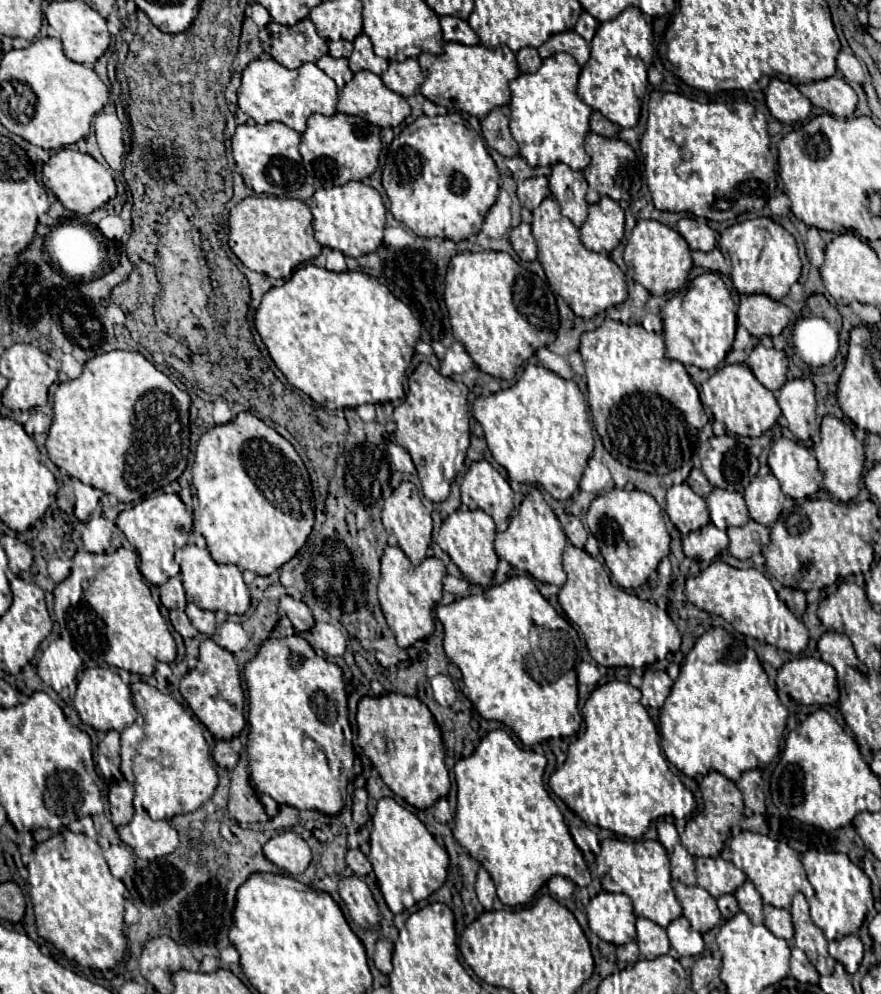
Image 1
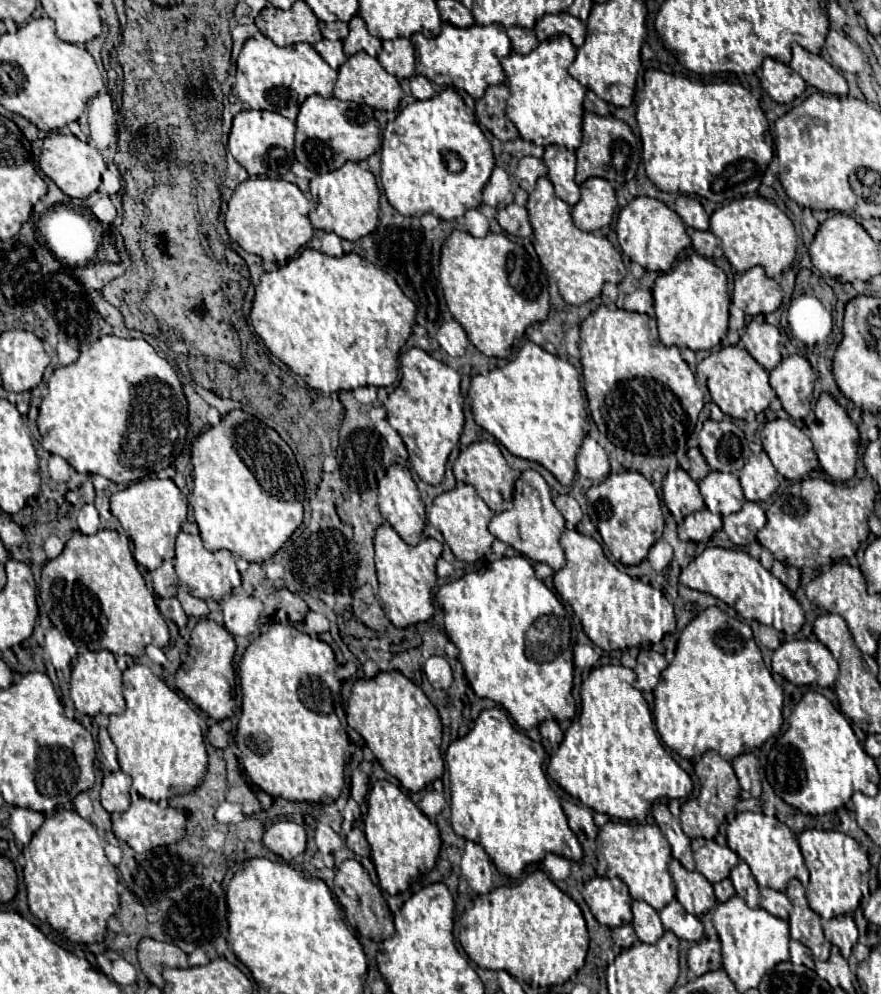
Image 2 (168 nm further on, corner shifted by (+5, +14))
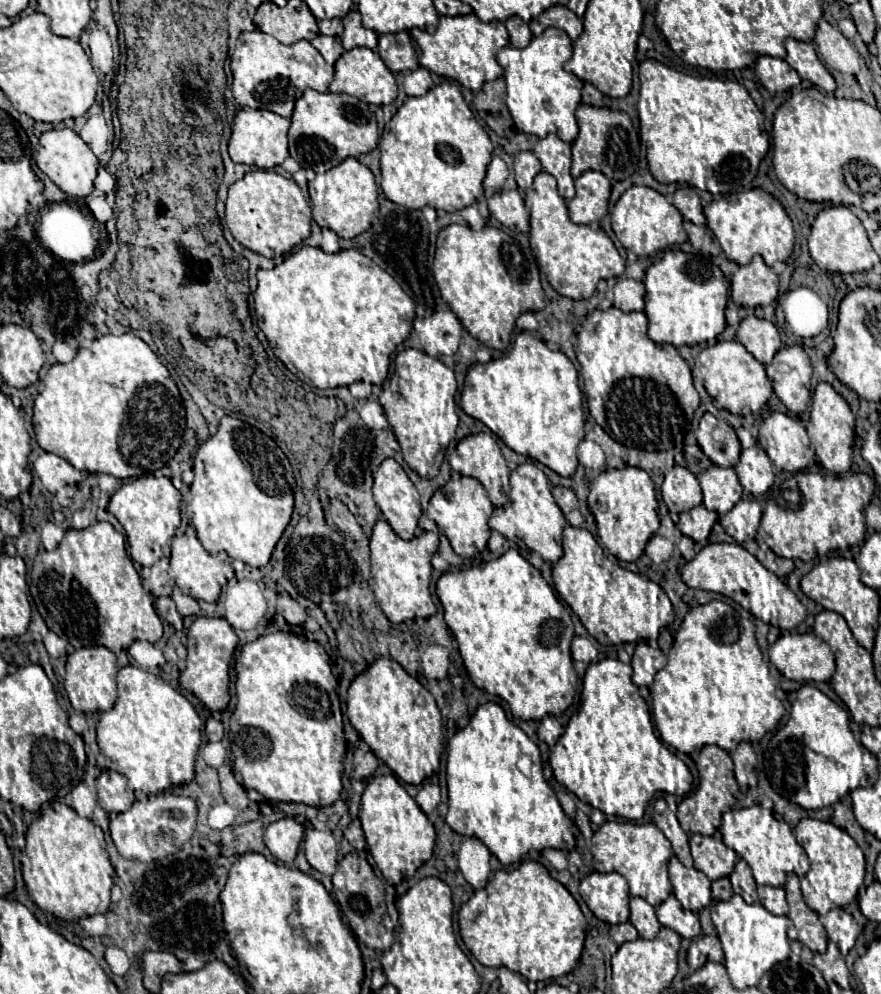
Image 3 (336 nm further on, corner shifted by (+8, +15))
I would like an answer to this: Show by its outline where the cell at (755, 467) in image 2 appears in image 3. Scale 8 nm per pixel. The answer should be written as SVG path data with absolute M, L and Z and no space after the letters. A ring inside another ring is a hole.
M758 446L742 450L738 464L734 466L740 484L744 486L746 494L760 496L774 484L772 462L766 452Z

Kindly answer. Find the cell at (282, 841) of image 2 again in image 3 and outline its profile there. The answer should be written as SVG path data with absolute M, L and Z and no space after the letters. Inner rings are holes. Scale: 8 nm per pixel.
M284 818L266 828L264 842L274 858L278 858L284 864L290 864L298 854L302 836L304 828L294 818Z

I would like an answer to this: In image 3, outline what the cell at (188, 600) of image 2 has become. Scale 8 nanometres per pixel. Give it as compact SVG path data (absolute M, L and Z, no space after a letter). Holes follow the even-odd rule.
M174 588L172 600L176 602L176 608L178 608L178 612L180 612L182 616L196 616L196 614L200 612L198 602L196 602L194 598L190 598L190 596L184 596L184 594L180 592L180 588Z

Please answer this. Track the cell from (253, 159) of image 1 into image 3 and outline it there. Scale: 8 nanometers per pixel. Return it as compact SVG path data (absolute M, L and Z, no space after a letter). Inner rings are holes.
M242 108L234 116L232 136L228 142L232 162L258 166L262 170L272 170L276 166L280 166L288 158L288 128L290 128L290 120L278 116L270 110Z

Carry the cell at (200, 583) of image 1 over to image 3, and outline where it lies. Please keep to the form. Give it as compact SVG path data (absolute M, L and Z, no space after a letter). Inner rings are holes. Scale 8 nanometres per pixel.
M192 526L184 534L174 536L172 540L172 556L170 556L170 568L168 574L170 578L174 578L174 582L178 584L178 588L196 598L196 600L204 600L204 602L216 602L220 592L222 592L222 582L227 582L235 577L234 571L228 561L228 556L224 552L220 552L218 556L208 554L202 544L198 542L198 538L190 536L191 533L196 535L196 531Z

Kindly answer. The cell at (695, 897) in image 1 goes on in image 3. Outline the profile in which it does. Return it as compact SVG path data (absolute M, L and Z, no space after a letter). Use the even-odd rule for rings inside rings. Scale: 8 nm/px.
M672 858L668 866L668 876L674 888L674 896L680 900L680 904L690 912L700 912L702 908L710 906L712 894L710 894L710 880L704 876L704 872L696 868L684 868L680 860Z

